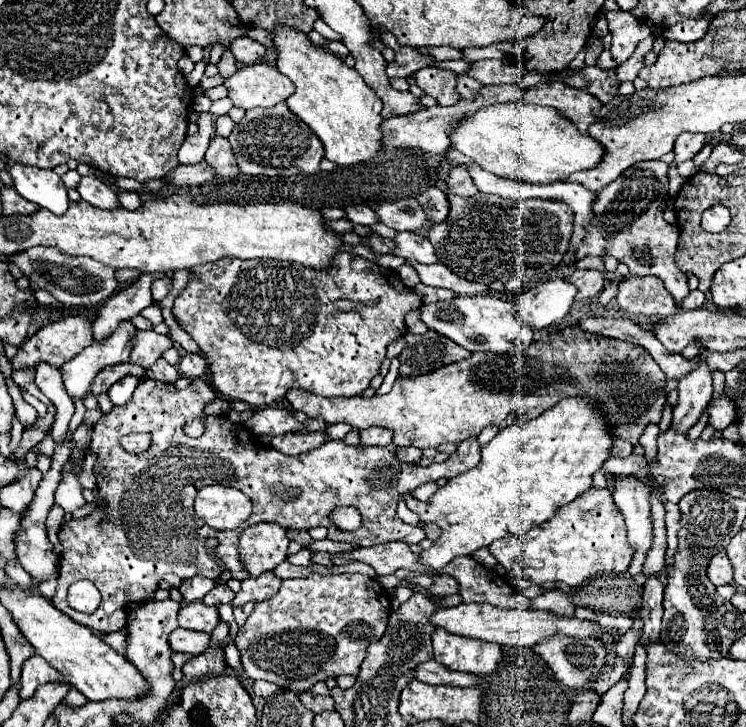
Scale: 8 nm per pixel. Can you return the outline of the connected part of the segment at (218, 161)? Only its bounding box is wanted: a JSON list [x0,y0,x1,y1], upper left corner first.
[205,136,239,178]

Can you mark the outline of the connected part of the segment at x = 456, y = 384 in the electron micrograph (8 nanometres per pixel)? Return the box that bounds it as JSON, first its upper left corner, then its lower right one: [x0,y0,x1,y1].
[285,326,665,448]

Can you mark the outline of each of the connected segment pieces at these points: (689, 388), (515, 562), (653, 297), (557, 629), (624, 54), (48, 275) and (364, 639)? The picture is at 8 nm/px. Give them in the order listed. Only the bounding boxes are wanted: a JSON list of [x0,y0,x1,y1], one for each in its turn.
[[673,340,713,432],[489,488,633,588],[617,276,677,324],[431,604,597,646],[605,10,651,66],[1,246,117,308],[235,572,389,694]]

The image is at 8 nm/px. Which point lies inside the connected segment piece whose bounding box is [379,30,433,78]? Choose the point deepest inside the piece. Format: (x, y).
(407, 61)

